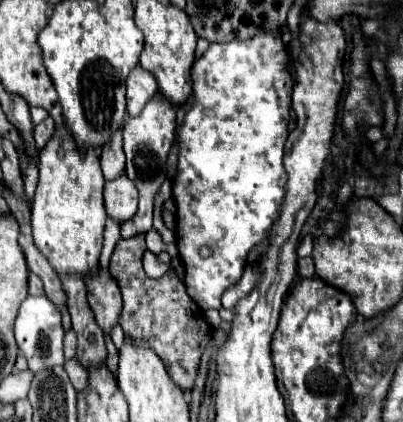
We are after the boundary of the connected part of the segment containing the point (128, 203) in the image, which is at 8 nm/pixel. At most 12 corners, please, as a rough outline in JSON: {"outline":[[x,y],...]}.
{"outline":[[120,175],[104,185],[106,211],[118,223],[134,217],[138,191]]}

